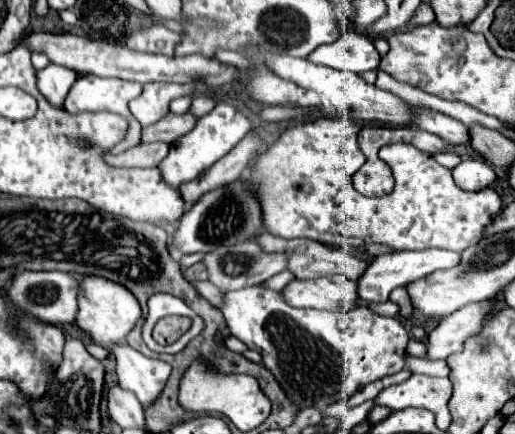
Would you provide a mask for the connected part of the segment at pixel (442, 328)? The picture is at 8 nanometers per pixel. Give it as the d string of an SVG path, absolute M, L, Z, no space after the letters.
M493 301L485 303L473 303L457 309L455 313L447 315L437 323L435 329L431 329L427 337L427 359L439 361L447 359L451 353L461 351L465 339L469 335L475 335L475 331L481 329L481 323L485 317L493 313Z

